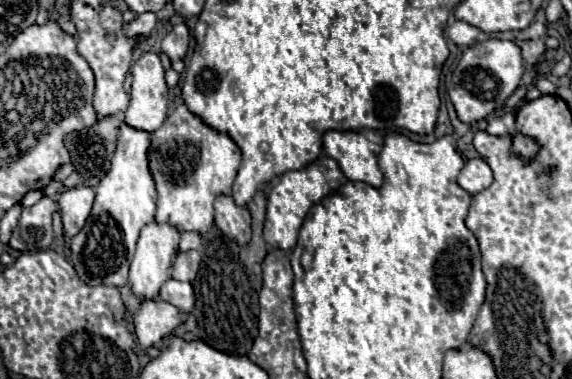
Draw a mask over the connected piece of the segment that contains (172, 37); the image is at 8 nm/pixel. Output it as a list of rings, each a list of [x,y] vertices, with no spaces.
[[[178,22],[162,40],[162,52],[172,60],[182,60],[188,50],[188,26],[184,22]]]

